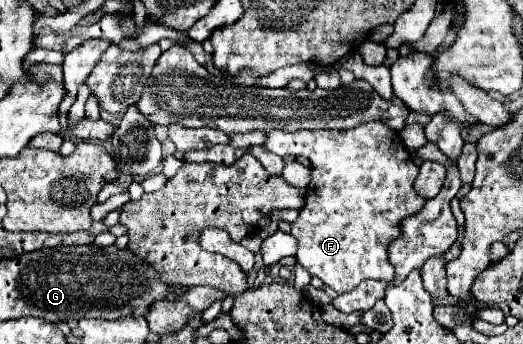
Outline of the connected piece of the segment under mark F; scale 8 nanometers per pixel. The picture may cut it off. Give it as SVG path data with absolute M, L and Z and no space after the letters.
M381 123L357 125L357 127L347 129L347 131L329 131L329 129L325 129L325 131L295 131L295 133L279 131L279 133L283 133L283 135L279 137L279 139L281 139L281 141L279 141L279 149L275 149L275 145L269 147L269 143L267 143L267 149L273 151L273 153L277 153L277 155L289 153L289 155L307 157L307 159L311 161L311 171L313 171L311 183L309 183L307 195L305 195L305 207L299 211L299 219L297 219L295 223L291 223L291 235L297 239L297 245L299 245L299 247L297 247L297 261L305 267L305 271L309 271L309 275L319 277L321 281L325 281L327 285L331 285L337 293L351 291L351 289L355 289L355 287L357 287L361 281L365 281L365 279L383 279L383 281L389 281L389 283L391 283L393 277L395 277L395 273L393 273L393 267L391 267L389 261L387 261L387 253L385 253L387 243L389 243L393 237L397 237L397 225L399 225L399 221L401 221L403 217L409 217L409 215L417 213L417 211L425 205L425 201L427 201L425 197L421 197L419 193L415 193L413 181L415 181L419 169L417 169L417 165L411 161L411 155L407 155L407 149L405 149L403 141L399 139L399 133L393 131L393 129L389 129L387 125L381 125Z

